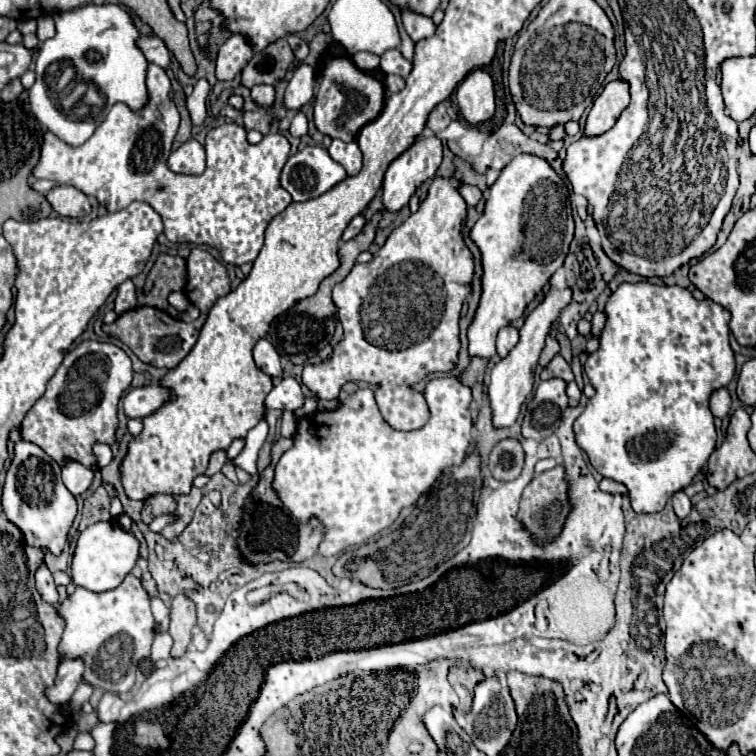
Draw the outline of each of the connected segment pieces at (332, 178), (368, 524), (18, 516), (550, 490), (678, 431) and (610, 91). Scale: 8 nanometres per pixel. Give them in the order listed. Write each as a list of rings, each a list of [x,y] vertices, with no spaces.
[[[314,145],[288,157],[280,181],[294,201],[308,201],[326,193],[346,177],[344,167],[324,147]]]
[[[458,375],[432,379],[422,393],[428,401],[430,421],[422,429],[410,433],[396,431],[382,419],[374,393],[368,387],[350,393],[334,411],[316,411],[316,415],[298,421],[298,429],[292,437],[294,445],[276,463],[272,489],[278,493],[284,507],[300,519],[300,523],[308,523],[314,515],[322,523],[324,539],[318,547],[322,557],[334,557],[348,547],[362,545],[366,539],[390,527],[398,513],[404,507],[414,505],[420,495],[434,485],[444,469],[456,467],[464,461],[468,445],[472,443],[472,417],[468,409],[472,403],[470,387],[466,387]]]
[[[18,441],[14,445],[14,459],[6,471],[2,507],[6,517],[24,533],[28,545],[60,555],[76,517],[76,499],[62,483],[60,465],[38,445],[30,441]]]
[[[562,465],[536,475],[520,499],[520,523],[524,523],[532,535],[540,535],[540,539],[552,539],[552,535],[560,535],[560,527],[564,527],[564,519],[568,519],[570,511],[572,503],[568,499],[568,481]]]
[[[622,283],[608,299],[606,303],[606,327],[600,335],[600,347],[598,351],[594,351],[592,355],[588,355],[586,363],[584,363],[584,371],[590,379],[590,383],[596,389],[596,395],[592,399],[588,399],[584,413],[576,419],[574,423],[574,433],[576,433],[576,441],[578,445],[586,451],[592,467],[608,479],[620,481],[628,487],[630,491],[630,501],[636,513],[658,513],[664,509],[664,505],[670,501],[672,493],[684,489],[686,485],[690,485],[694,481],[694,477],[700,473],[700,469],[704,467],[704,463],[708,461],[708,457],[712,455],[714,447],[716,447],[716,427],[714,427],[714,417],[708,409],[708,399],[712,395],[712,391],[724,387],[730,383],[730,379],[734,377],[734,353],[730,349],[730,341],[728,341],[728,321],[730,321],[730,313],[710,301],[696,301],[692,297],[692,293],[684,287],[668,287],[668,285],[652,285],[652,283]]]
[[[620,79],[608,83],[604,87],[604,91],[600,93],[600,97],[594,101],[594,105],[586,117],[584,137],[604,135],[604,131],[612,129],[616,119],[620,117],[620,113],[626,109],[628,101],[630,101],[628,83],[624,83]]]

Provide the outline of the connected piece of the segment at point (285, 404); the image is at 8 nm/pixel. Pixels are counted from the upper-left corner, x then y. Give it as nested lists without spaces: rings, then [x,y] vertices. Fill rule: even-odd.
[[[282,379],[265,399],[268,409],[296,411],[304,405],[304,395],[300,391],[300,383],[296,379]]]

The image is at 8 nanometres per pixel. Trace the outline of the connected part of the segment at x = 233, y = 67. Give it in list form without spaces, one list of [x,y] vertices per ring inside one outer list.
[[[232,35],[218,51],[216,77],[220,81],[232,79],[236,73],[244,69],[250,57],[252,57],[252,47],[246,43],[246,39],[240,35]]]

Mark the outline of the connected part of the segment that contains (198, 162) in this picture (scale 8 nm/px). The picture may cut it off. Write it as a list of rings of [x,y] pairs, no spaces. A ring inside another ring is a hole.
[[[190,139],[182,143],[178,149],[174,149],[168,157],[168,167],[174,173],[184,173],[184,175],[202,175],[206,169],[206,155],[204,147],[196,141]]]

